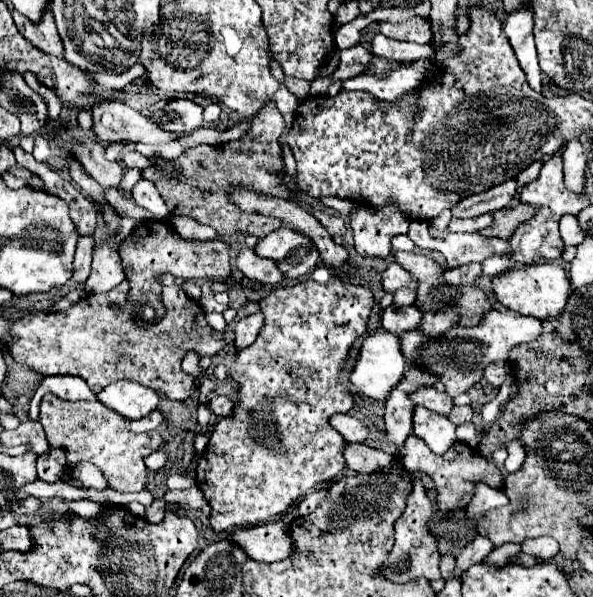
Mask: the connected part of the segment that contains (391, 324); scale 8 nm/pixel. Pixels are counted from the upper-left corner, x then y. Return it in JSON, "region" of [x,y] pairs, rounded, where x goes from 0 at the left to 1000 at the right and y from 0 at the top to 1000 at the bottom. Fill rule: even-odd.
{"region":[[[654,513],[644,523],[644,546],[664,559],[678,559],[685,553],[698,553],[712,536],[712,523],[702,513]]]}

